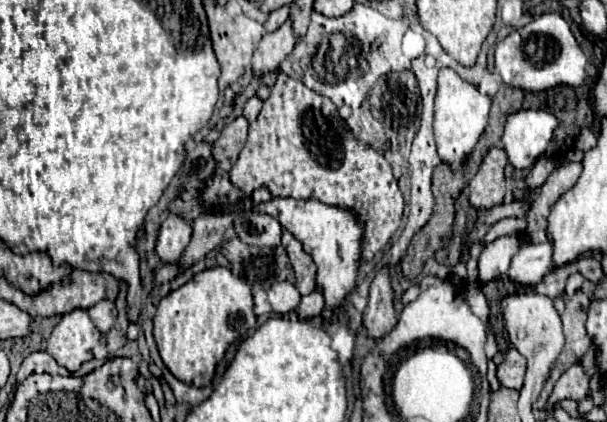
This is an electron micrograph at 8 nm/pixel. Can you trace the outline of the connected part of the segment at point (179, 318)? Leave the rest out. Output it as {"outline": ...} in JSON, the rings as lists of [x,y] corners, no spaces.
{"outline":[[[222,266],[204,270],[184,286],[172,290],[160,300],[154,316],[154,338],[166,368],[180,382],[208,386],[226,348],[256,326],[252,308],[250,286]]]}

